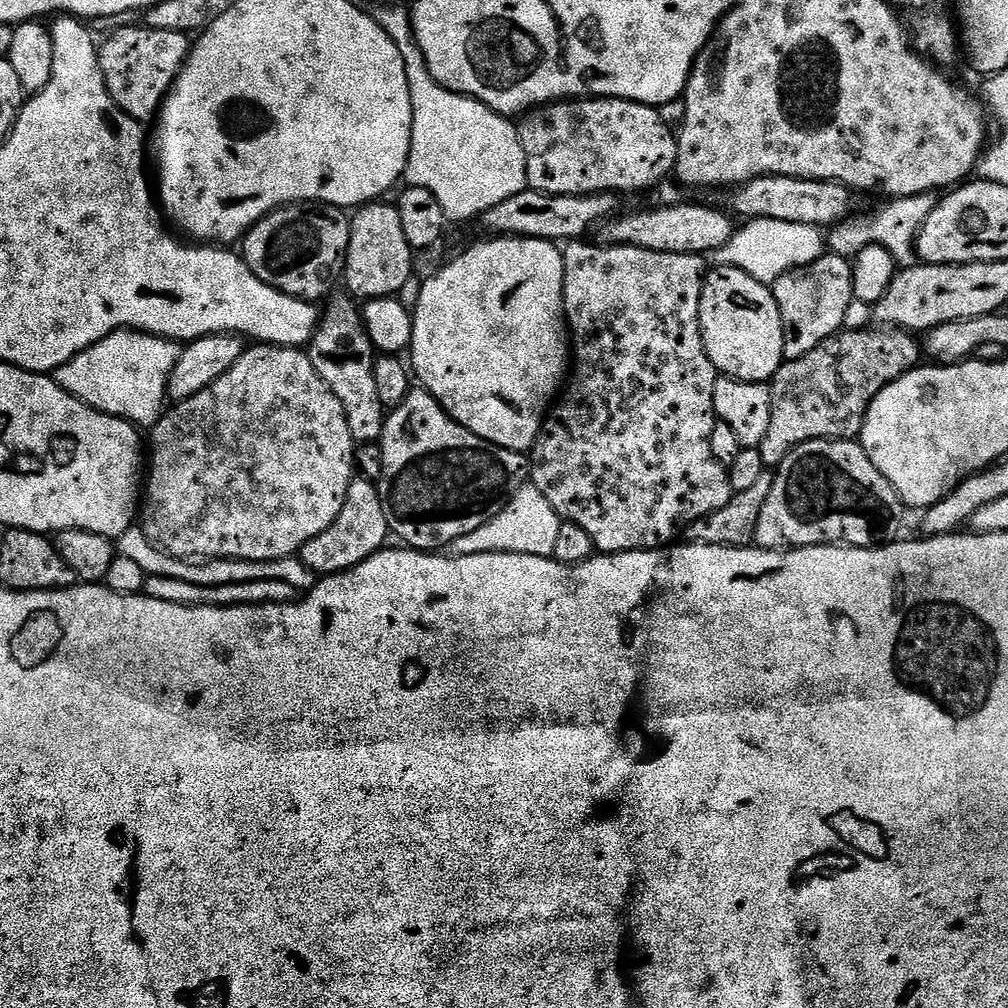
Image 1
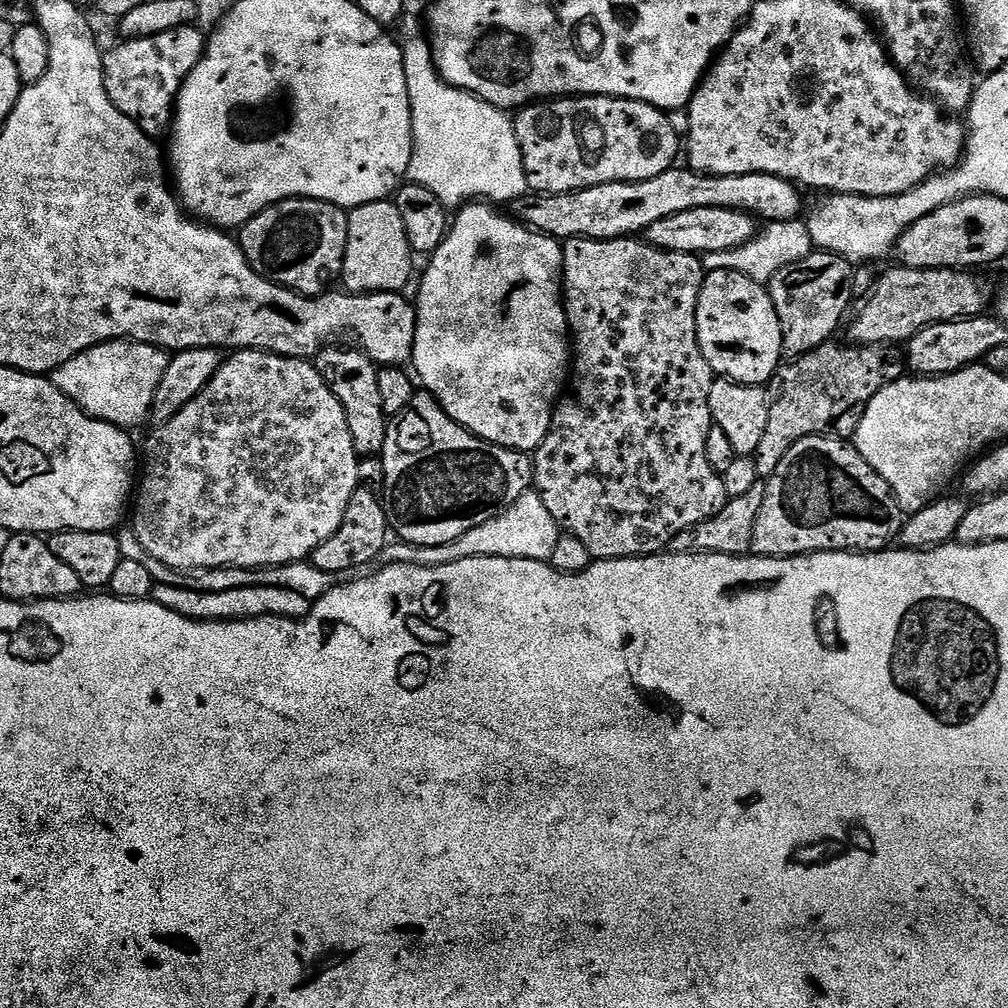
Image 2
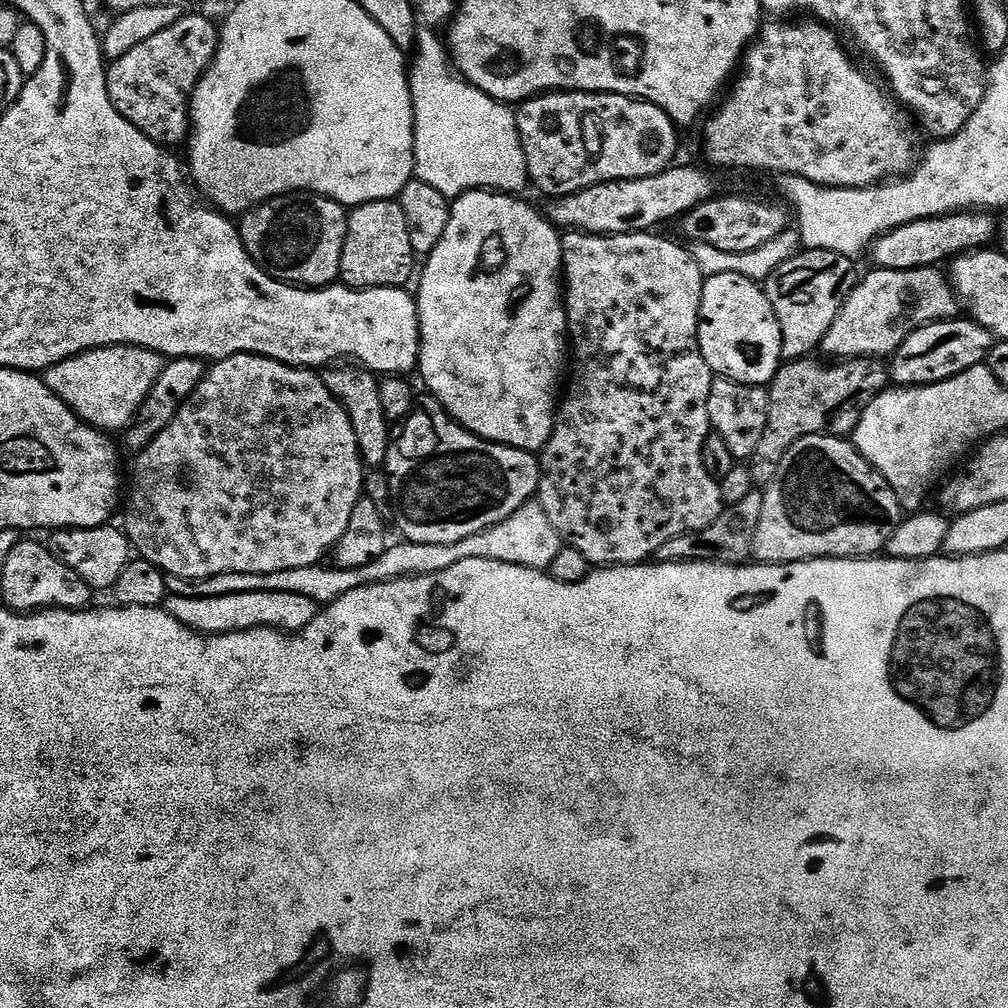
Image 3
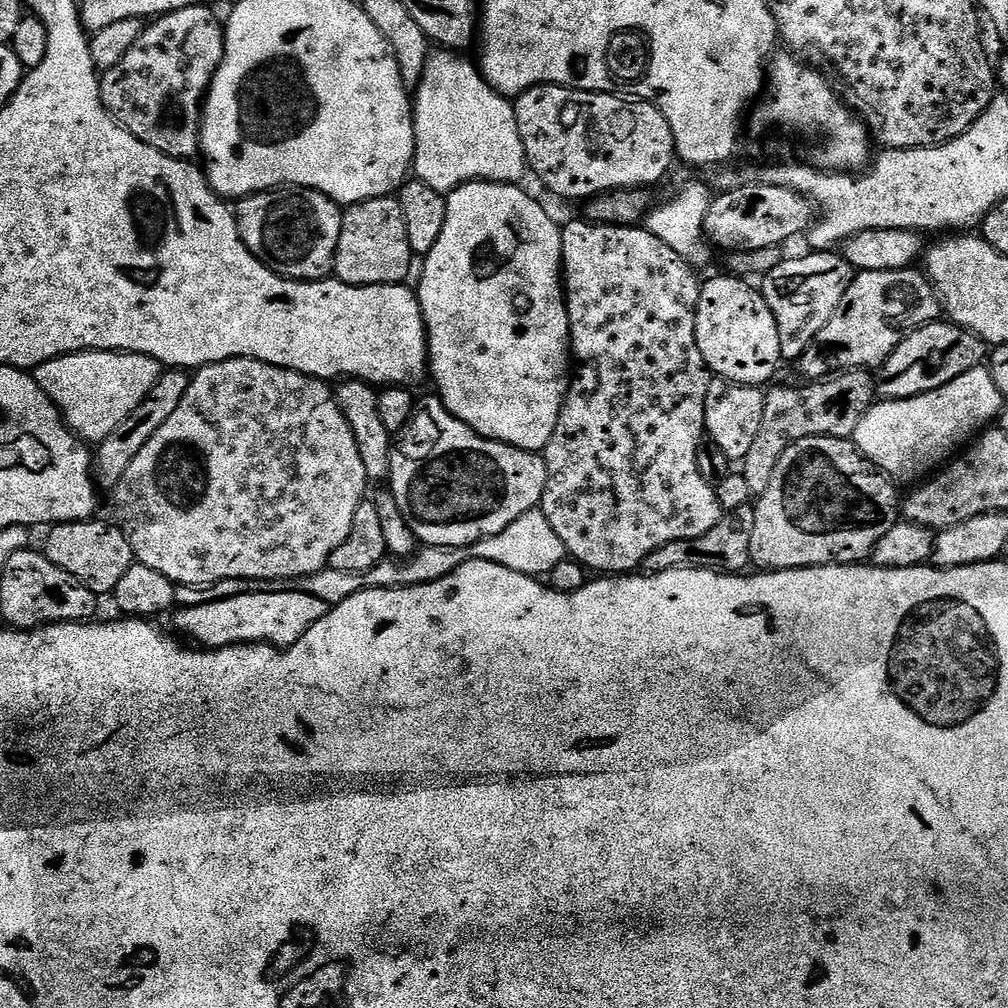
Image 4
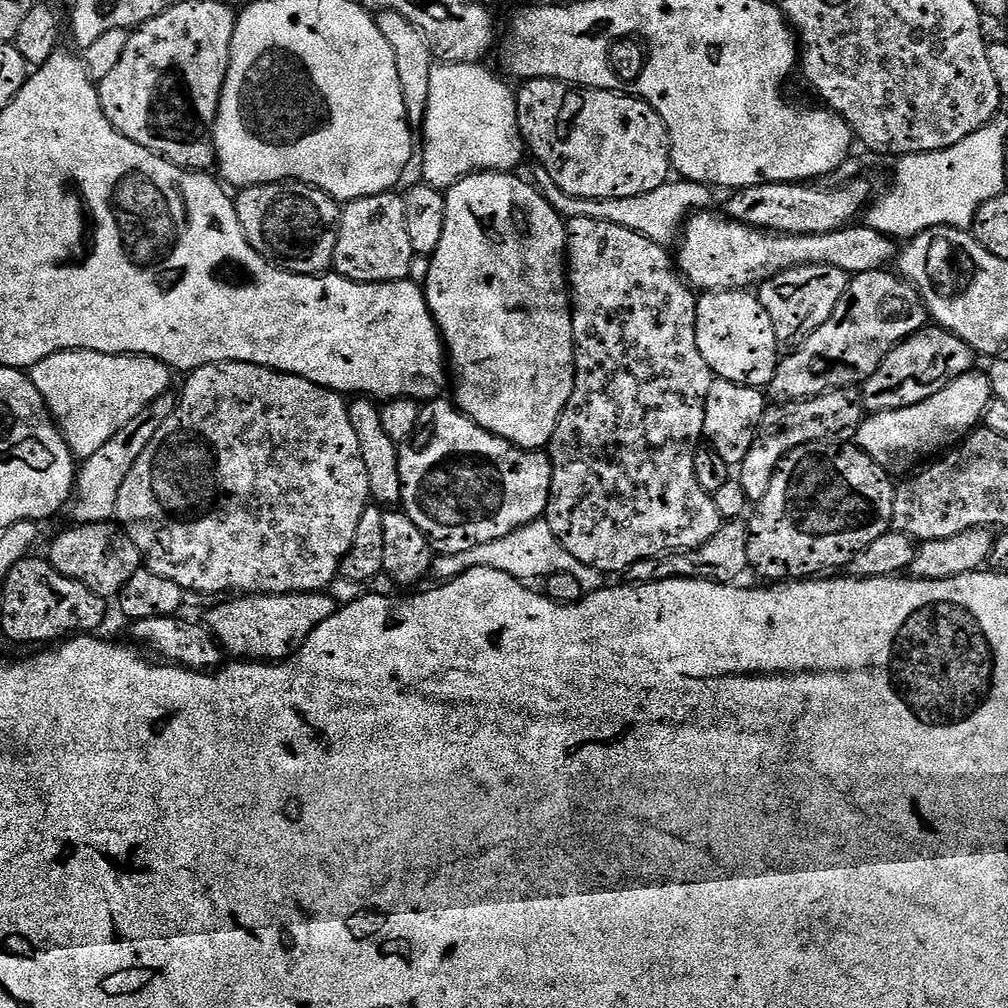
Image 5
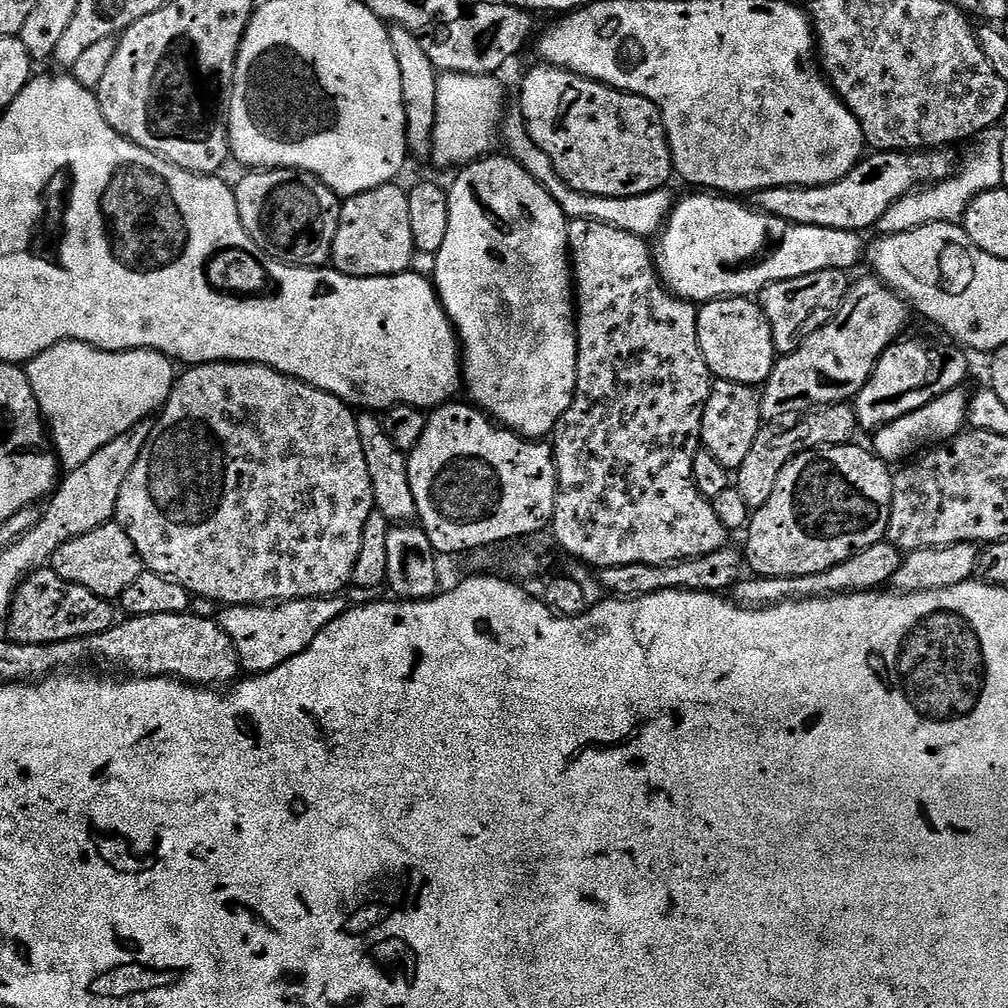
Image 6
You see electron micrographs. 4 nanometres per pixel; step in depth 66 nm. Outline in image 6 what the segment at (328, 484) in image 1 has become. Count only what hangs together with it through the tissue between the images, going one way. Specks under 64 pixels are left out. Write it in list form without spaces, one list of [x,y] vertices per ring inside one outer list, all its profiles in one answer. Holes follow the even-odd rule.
[[[247,362],[197,364],[185,367],[183,371],[177,375],[176,383],[172,385],[172,392],[168,396],[168,401],[165,402],[159,415],[155,417],[150,438],[146,442],[142,454],[138,454],[138,462],[134,462],[134,470],[130,470],[126,483],[122,486],[122,494],[118,494],[115,523],[120,524],[122,530],[126,530],[126,534],[130,534],[130,542],[134,542],[134,546],[140,555],[140,561],[143,562],[145,569],[154,574],[162,574],[162,578],[170,578],[174,582],[178,582],[193,597],[201,596],[204,600],[217,600],[220,606],[231,606],[233,604],[263,604],[271,606],[286,600],[317,600],[323,596],[341,595],[352,584],[354,562],[358,562],[358,550],[362,550],[362,526],[366,526],[366,518],[370,518],[370,514],[376,506],[372,487],[370,486],[370,474],[366,470],[366,458],[362,454],[362,442],[358,438],[357,413],[334,394],[318,390],[306,382],[295,380],[294,377],[282,374],[265,364],[249,364]]]

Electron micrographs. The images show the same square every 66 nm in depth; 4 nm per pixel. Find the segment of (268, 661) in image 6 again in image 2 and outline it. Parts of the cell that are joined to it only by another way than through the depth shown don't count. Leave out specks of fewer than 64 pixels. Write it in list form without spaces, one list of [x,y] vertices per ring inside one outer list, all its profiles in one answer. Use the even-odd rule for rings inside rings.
[[[157,584],[151,599],[174,614],[182,614],[191,620],[253,620],[259,616],[291,616],[301,620],[312,610],[313,601],[294,594],[294,590],[282,590],[278,586],[242,586],[242,590],[222,590],[222,594],[199,592],[182,586]]]

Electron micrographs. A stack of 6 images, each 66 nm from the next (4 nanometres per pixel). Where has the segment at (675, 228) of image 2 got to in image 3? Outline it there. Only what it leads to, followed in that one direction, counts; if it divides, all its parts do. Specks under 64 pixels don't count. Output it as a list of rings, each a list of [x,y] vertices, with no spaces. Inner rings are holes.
[[[722,194],[699,204],[683,217],[682,225],[684,224],[684,232],[689,236],[689,241],[714,246],[714,250],[726,250],[730,254],[742,254],[758,250],[758,246],[766,246],[770,238],[778,238],[778,234],[789,231],[789,209],[783,203],[780,204],[771,204],[768,200],[755,200],[752,196]]]

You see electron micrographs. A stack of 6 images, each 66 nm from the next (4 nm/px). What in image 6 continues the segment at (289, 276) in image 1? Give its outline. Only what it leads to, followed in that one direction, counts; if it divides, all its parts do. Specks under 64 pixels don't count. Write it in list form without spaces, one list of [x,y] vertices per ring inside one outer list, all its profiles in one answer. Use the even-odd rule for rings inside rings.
[[[274,168],[271,170],[252,170],[240,181],[235,181],[234,191],[238,218],[250,234],[254,246],[262,250],[271,260],[288,264],[292,268],[322,268],[331,261],[334,234],[338,230],[341,197],[308,172],[295,172],[293,168]]]

